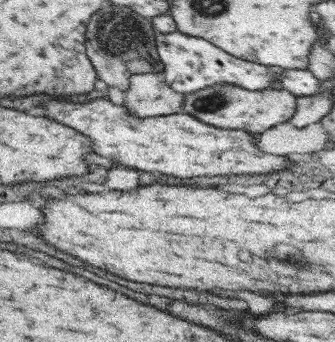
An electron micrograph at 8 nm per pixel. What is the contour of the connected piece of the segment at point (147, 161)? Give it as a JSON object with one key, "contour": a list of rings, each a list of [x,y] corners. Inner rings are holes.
{"contour":[[[109,98],[89,102],[66,103],[54,99],[42,103],[50,119],[68,125],[92,142],[92,150],[102,157],[117,161],[121,167],[157,173],[182,179],[193,177],[198,183],[214,176],[270,175],[290,170],[293,160],[266,154],[256,146],[252,133],[220,129],[208,125],[186,112],[156,117],[138,117],[124,104],[114,104]]]}

